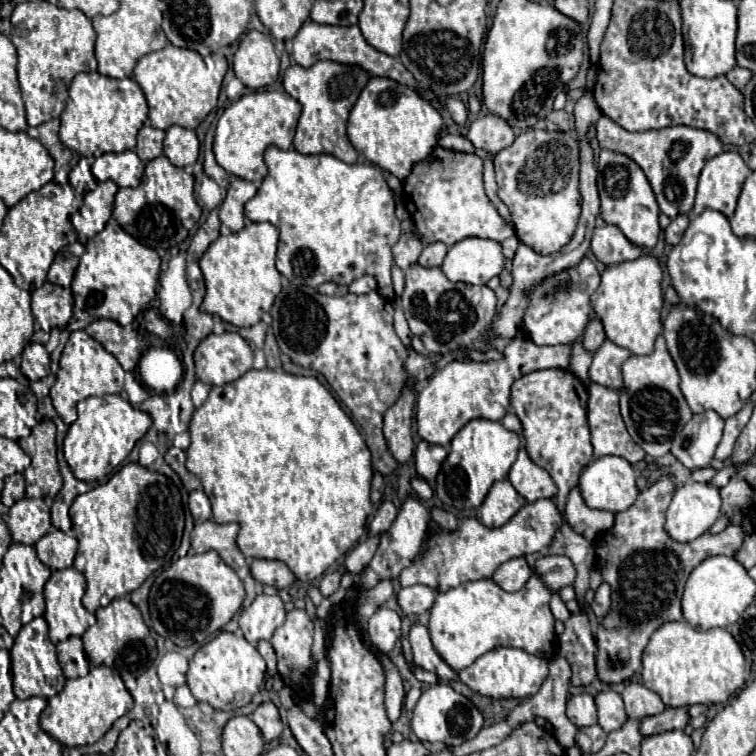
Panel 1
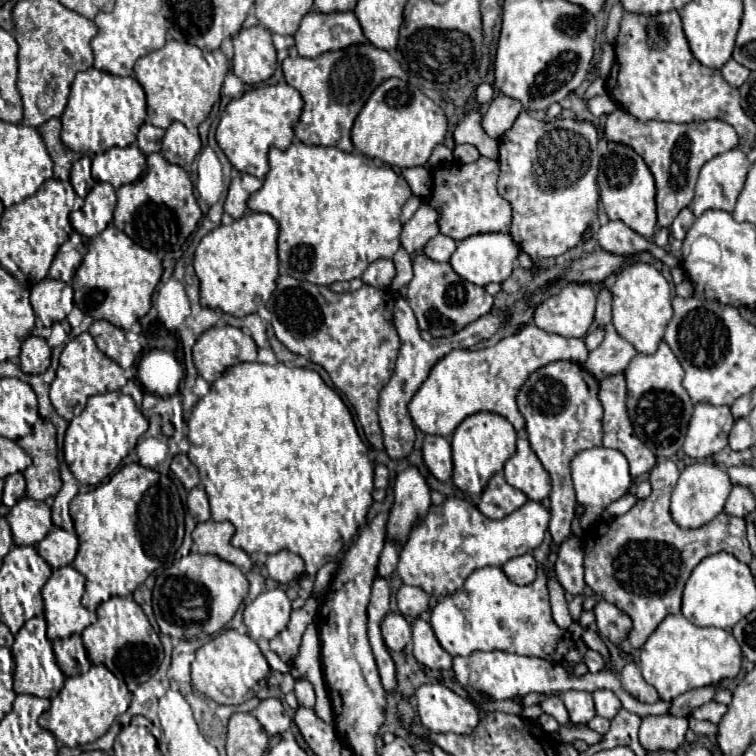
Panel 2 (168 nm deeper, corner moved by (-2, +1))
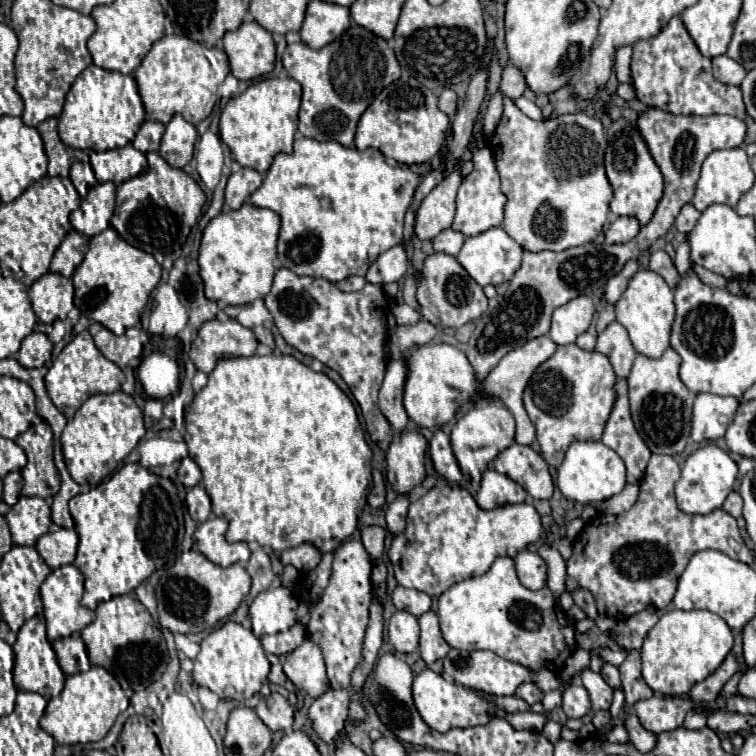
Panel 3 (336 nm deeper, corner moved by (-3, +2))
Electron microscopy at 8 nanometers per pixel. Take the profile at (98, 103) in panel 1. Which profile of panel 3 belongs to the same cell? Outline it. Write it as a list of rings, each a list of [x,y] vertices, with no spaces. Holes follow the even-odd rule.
[[[88,65],[72,83],[62,115],[58,119],[58,135],[64,145],[74,149],[108,151],[132,143],[136,131],[144,123],[146,113],[132,75]]]

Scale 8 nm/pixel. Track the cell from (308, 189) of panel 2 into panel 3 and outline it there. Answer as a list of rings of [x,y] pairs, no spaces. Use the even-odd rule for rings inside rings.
[[[298,136],[292,155],[278,153],[266,171],[262,185],[252,193],[256,207],[268,207],[280,215],[282,226],[278,237],[278,265],[296,275],[322,277],[332,283],[348,279],[350,275],[366,275],[370,263],[390,247],[404,239],[404,215],[410,209],[418,175],[408,167],[392,167],[384,161],[378,149],[350,149],[336,141],[316,141]]]

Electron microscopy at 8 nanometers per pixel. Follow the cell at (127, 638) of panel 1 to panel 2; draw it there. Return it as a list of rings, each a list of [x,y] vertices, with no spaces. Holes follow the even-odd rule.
[[[113,596],[103,602],[97,608],[97,622],[87,626],[81,636],[91,662],[107,666],[115,676],[125,680],[129,690],[135,690],[135,686],[149,680],[163,660],[163,646],[159,636],[151,628],[141,606],[131,596]]]

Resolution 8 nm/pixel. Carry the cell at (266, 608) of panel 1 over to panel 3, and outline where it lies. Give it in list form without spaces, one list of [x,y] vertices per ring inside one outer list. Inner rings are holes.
[[[286,587],[266,589],[250,605],[252,631],[256,637],[288,631],[296,623],[298,599]]]

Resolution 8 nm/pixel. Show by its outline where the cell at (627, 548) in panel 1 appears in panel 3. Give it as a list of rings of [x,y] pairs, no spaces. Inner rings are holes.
[[[652,455],[644,477],[640,479],[640,493],[634,507],[620,515],[596,515],[572,543],[572,557],[566,561],[566,591],[572,593],[576,589],[588,589],[596,601],[598,609],[628,609],[626,613],[638,613],[646,607],[664,609],[672,603],[676,593],[678,577],[686,569],[688,561],[696,551],[714,549],[722,551],[732,559],[752,565],[754,557],[746,549],[736,519],[730,517],[726,511],[716,509],[708,515],[688,515],[678,509],[674,497],[674,483],[680,477],[680,467],[670,455]]]

